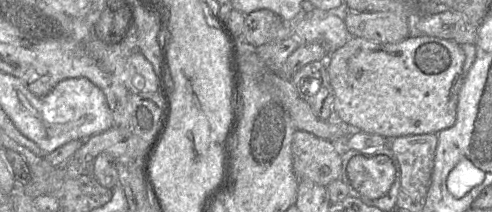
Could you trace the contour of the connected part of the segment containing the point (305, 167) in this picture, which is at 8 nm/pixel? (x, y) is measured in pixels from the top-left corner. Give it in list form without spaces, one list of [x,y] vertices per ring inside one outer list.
[[[296,130],[291,151],[293,171],[298,180],[310,180],[327,187],[332,181],[340,179],[341,147],[338,143]]]

